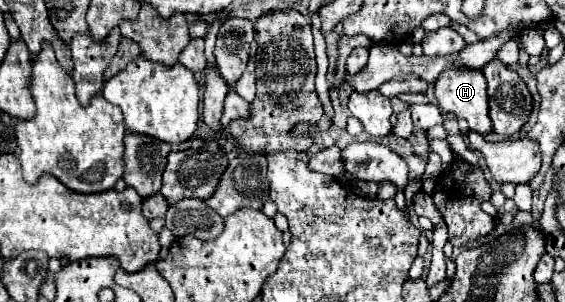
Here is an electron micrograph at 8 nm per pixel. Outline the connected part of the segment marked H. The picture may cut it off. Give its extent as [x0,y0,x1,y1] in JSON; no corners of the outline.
[434,68,492,134]

